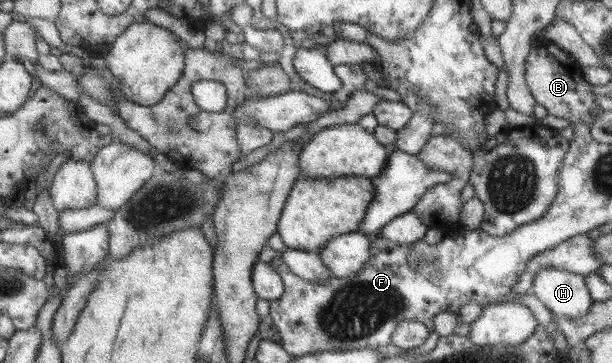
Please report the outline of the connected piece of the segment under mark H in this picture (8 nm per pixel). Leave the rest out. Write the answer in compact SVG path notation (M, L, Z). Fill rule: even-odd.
M539 268L530 292L554 315L584 316L593 301L582 275L557 268Z

